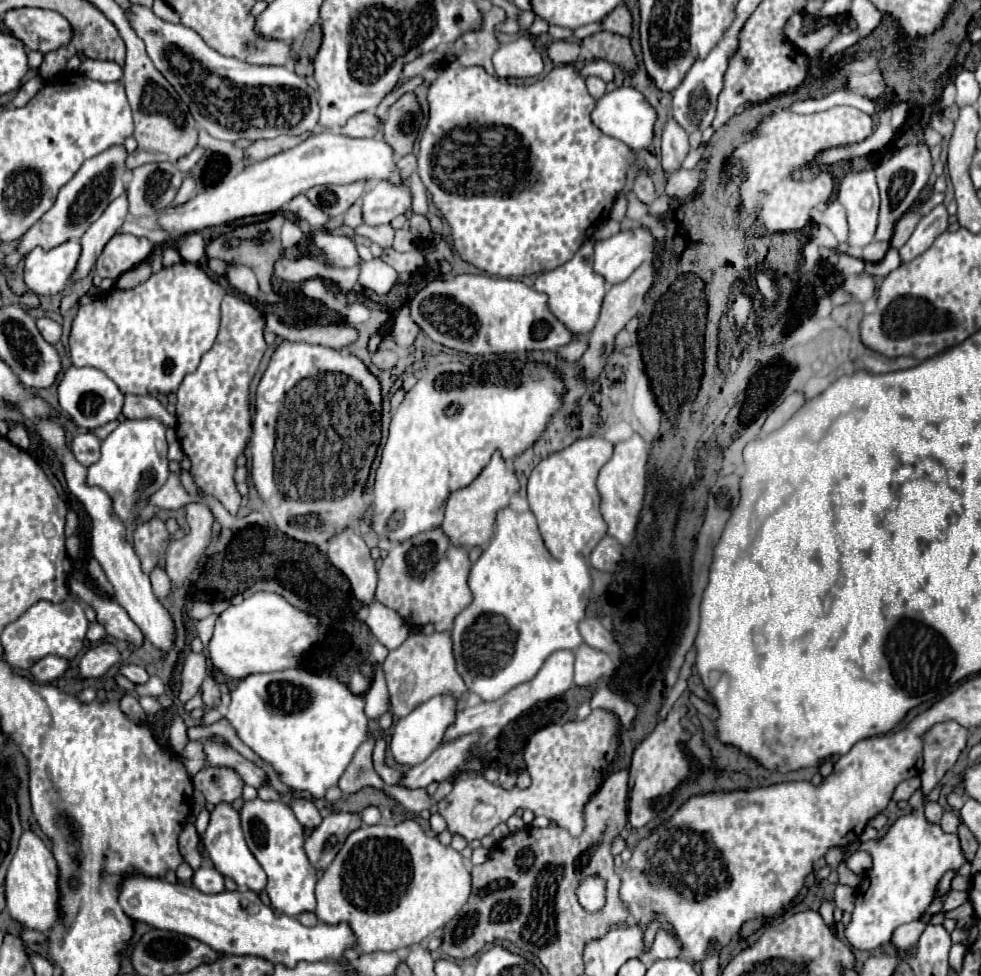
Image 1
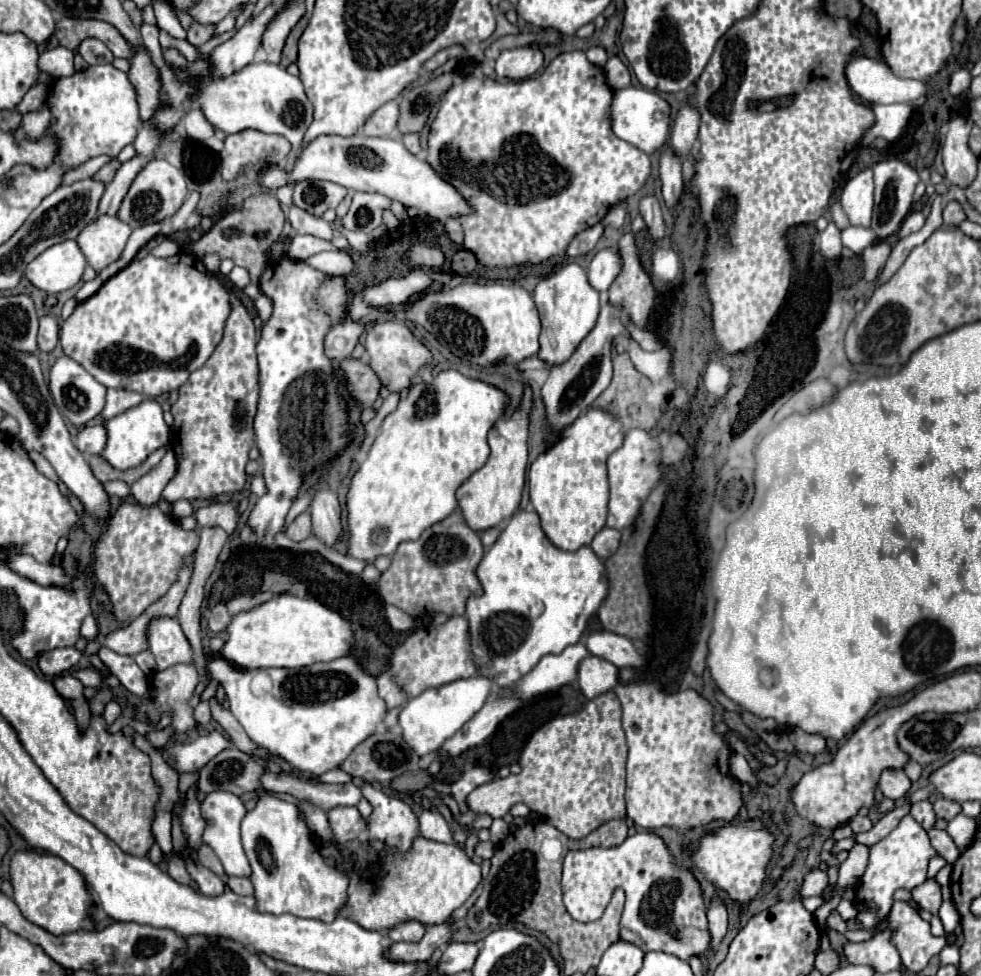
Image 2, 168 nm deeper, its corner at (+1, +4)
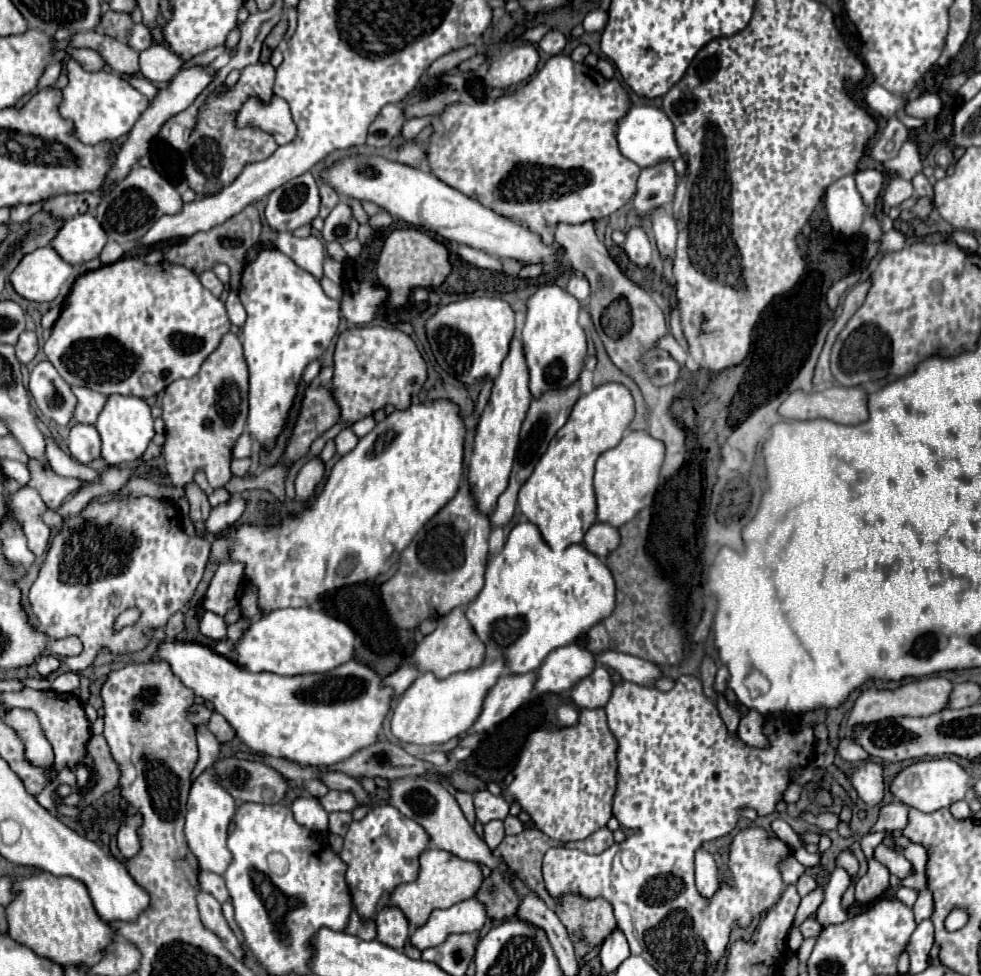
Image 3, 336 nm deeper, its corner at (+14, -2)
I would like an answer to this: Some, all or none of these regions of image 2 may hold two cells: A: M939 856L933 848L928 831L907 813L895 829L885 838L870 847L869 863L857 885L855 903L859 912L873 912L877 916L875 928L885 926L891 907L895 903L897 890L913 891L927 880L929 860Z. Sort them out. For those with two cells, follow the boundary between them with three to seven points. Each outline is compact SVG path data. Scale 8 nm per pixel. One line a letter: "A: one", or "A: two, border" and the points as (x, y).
A: one

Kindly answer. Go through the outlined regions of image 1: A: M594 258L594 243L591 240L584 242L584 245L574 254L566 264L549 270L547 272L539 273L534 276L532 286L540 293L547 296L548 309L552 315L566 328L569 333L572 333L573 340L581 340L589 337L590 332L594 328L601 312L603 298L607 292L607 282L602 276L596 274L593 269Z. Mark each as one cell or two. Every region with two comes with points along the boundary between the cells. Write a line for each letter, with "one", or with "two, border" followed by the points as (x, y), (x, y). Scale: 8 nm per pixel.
A: one

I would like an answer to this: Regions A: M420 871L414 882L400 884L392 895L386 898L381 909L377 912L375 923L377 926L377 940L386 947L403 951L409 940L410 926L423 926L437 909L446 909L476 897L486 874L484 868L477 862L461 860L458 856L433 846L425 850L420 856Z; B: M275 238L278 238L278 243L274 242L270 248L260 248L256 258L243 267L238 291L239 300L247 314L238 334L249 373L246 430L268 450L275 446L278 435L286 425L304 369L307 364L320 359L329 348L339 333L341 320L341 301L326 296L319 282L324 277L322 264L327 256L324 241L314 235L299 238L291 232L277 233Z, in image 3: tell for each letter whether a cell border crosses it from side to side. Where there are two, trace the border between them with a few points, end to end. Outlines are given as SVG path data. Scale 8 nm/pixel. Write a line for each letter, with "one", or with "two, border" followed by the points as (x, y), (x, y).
A: two, border (385, 903), (395, 905), (410, 925)
B: two, border (273, 245), (296, 264), (318, 281)

